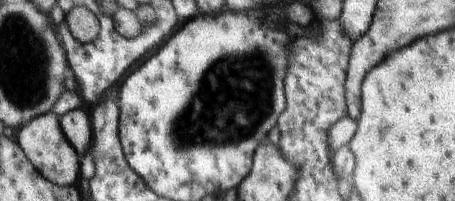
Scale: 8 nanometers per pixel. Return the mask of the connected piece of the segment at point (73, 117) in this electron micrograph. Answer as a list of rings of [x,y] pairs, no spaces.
[[[81,109],[68,111],[59,116],[59,122],[72,148],[80,158],[89,151],[93,143],[93,124]]]

